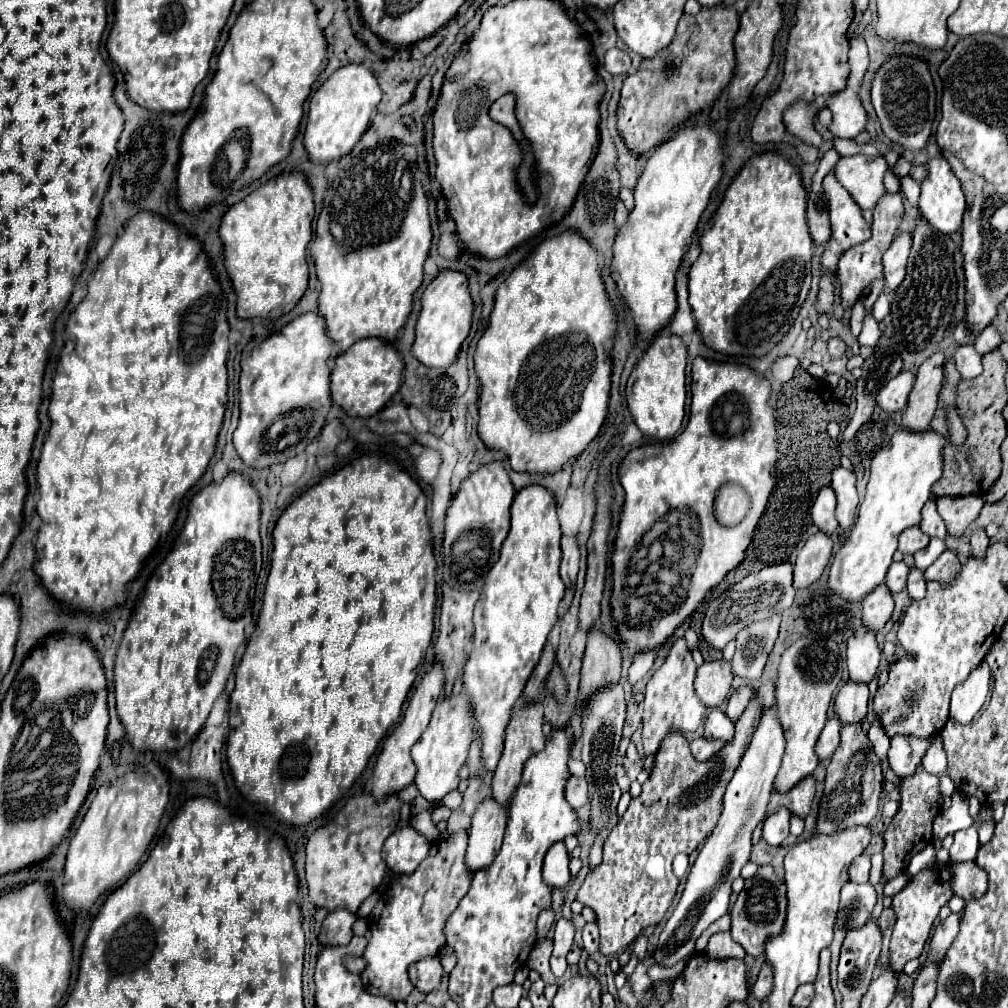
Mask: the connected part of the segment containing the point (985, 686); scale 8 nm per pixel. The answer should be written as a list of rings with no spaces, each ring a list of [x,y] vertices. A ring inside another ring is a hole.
[[[985,662],[979,664],[979,668],[975,668],[971,672],[971,676],[959,684],[951,696],[951,714],[949,718],[955,720],[957,724],[969,724],[975,714],[981,710],[987,692],[989,692],[989,666]]]

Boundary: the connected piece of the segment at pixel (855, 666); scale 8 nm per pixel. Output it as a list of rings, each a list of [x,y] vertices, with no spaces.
[[[869,628],[857,630],[847,642],[847,668],[849,678],[855,682],[869,682],[879,666],[881,650],[875,640],[875,632]]]

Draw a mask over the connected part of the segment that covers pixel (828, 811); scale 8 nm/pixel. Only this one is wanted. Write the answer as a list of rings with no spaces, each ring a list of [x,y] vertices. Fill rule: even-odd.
[[[843,724],[841,744],[827,766],[815,834],[833,834],[851,826],[869,826],[877,816],[881,786],[883,786],[881,764],[873,752],[867,732],[863,730],[861,724]]]

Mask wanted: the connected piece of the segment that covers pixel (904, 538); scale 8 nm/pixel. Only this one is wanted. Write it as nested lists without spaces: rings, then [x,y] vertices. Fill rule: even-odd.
[[[919,526],[903,530],[899,536],[899,550],[903,554],[915,554],[915,552],[923,550],[927,544],[929,544],[929,536],[925,536]]]

